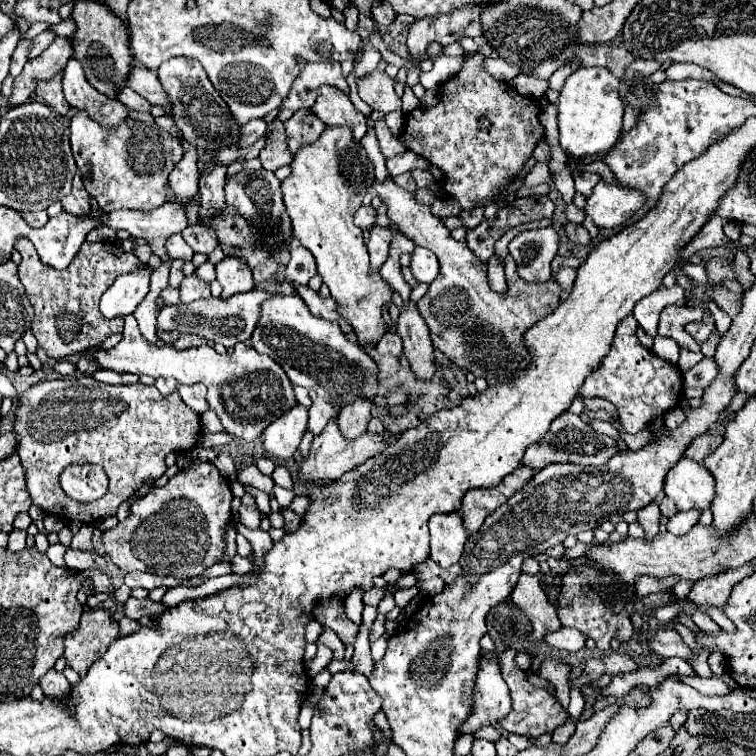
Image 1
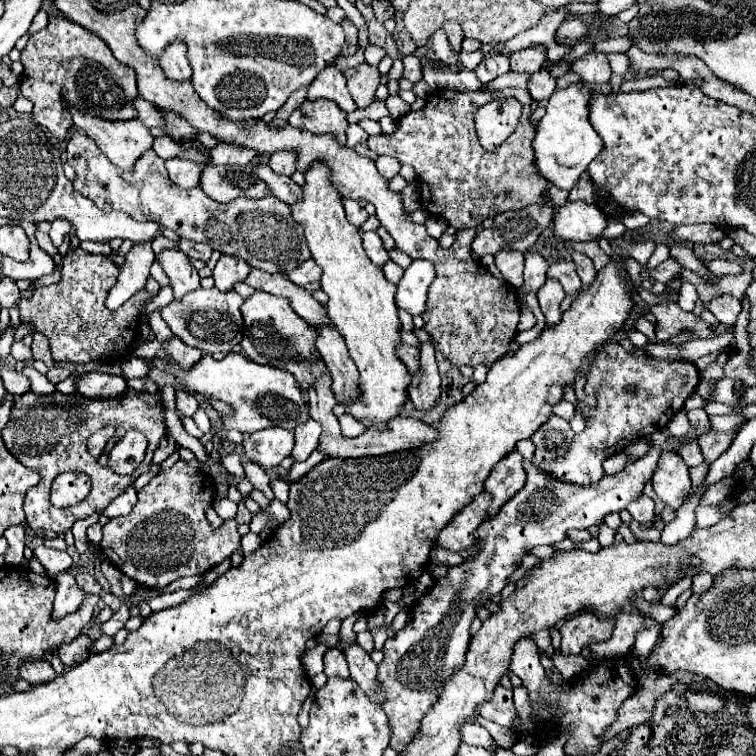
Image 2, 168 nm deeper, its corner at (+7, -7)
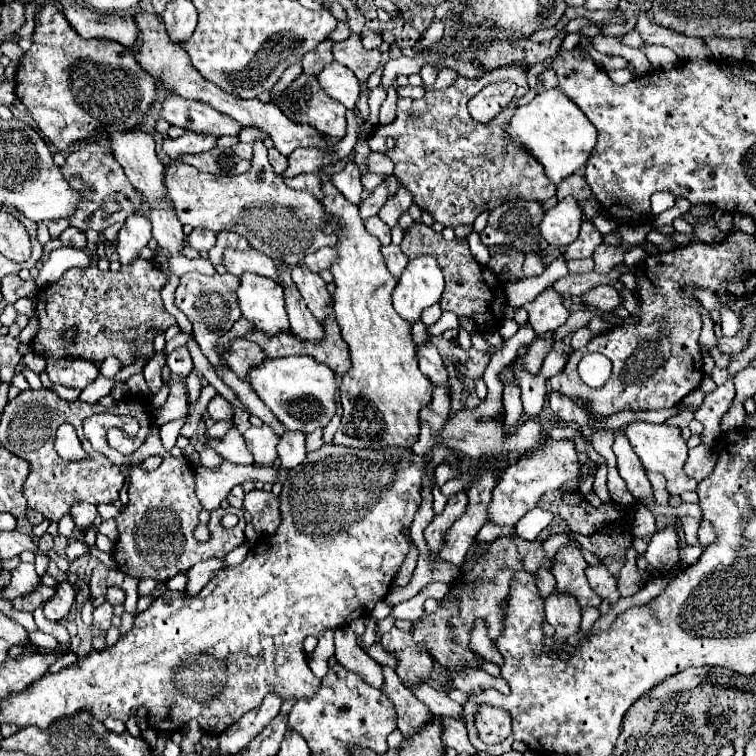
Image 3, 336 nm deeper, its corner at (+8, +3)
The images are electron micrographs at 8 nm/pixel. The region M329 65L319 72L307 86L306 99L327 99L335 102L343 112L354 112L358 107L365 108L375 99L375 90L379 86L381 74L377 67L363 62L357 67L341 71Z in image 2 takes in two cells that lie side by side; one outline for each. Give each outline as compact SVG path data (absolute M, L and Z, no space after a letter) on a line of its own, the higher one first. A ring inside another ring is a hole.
M363 62L357 67L351 67L344 73L348 92L359 108L369 106L375 99L375 90L379 86L381 74L377 67Z
M329 65L319 72L317 77L307 86L306 99L327 99L335 102L343 112L350 113L356 110L357 104L348 92L344 74L339 72L335 65Z

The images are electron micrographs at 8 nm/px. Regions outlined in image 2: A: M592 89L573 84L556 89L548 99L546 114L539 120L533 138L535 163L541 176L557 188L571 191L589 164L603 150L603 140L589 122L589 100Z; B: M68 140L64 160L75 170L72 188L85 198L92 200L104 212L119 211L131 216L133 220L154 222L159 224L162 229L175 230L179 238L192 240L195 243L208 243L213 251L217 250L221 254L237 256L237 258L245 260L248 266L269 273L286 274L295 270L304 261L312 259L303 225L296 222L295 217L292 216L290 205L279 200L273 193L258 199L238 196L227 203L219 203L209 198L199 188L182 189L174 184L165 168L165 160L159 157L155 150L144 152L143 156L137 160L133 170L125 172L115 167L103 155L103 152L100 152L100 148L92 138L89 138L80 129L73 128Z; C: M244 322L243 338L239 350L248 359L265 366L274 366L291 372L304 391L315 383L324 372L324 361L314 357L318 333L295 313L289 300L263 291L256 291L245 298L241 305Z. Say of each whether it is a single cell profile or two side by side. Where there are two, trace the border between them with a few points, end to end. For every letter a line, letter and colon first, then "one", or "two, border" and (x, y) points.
A: one
B: one
C: one

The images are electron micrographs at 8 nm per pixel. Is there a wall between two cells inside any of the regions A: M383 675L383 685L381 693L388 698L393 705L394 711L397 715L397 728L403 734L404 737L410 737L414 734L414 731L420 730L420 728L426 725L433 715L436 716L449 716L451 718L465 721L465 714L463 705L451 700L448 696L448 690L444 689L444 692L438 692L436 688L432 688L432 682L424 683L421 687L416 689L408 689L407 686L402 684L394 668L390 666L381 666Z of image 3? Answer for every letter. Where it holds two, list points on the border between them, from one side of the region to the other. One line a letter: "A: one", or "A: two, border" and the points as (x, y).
A: two, border (411, 689), (422, 701), (433, 714)

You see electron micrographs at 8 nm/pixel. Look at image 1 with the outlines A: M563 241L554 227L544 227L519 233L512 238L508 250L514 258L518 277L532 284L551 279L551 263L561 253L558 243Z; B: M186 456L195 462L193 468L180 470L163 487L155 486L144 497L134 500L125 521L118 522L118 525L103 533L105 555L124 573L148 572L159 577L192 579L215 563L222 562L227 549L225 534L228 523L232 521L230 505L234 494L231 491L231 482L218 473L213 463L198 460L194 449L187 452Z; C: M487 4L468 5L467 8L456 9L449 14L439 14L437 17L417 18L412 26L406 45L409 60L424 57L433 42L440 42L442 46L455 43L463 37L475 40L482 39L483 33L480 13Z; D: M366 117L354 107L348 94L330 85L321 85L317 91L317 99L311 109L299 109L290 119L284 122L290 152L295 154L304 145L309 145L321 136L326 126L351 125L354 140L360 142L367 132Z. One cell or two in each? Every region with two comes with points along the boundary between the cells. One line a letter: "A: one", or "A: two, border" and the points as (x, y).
A: one
B: one
C: one
D: two, border (310, 111), (319, 117), (327, 125)

